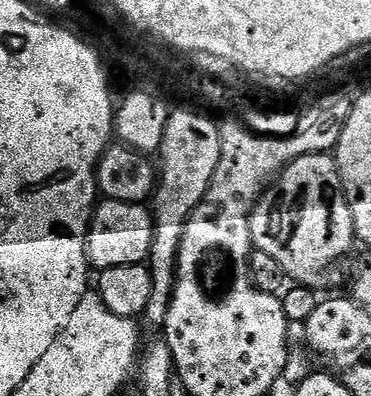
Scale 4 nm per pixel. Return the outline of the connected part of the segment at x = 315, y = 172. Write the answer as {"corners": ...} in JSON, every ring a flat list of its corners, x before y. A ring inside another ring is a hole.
{"corners":[[318,151,295,159,286,169,282,169,275,184,266,188,249,216,249,230,254,246,260,252,271,255,271,259,275,259,275,263,279,263,285,272,286,278,293,280,294,277,297,280,294,282,301,287,316,286,316,281,355,246,353,216,349,201,345,198,345,189,341,186,341,172,337,169,336,160,328,152]]}

